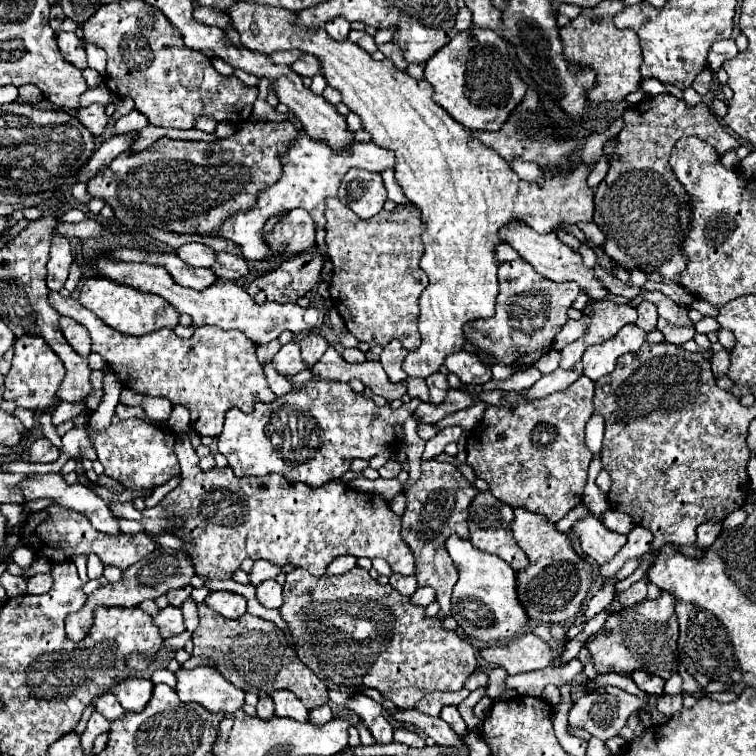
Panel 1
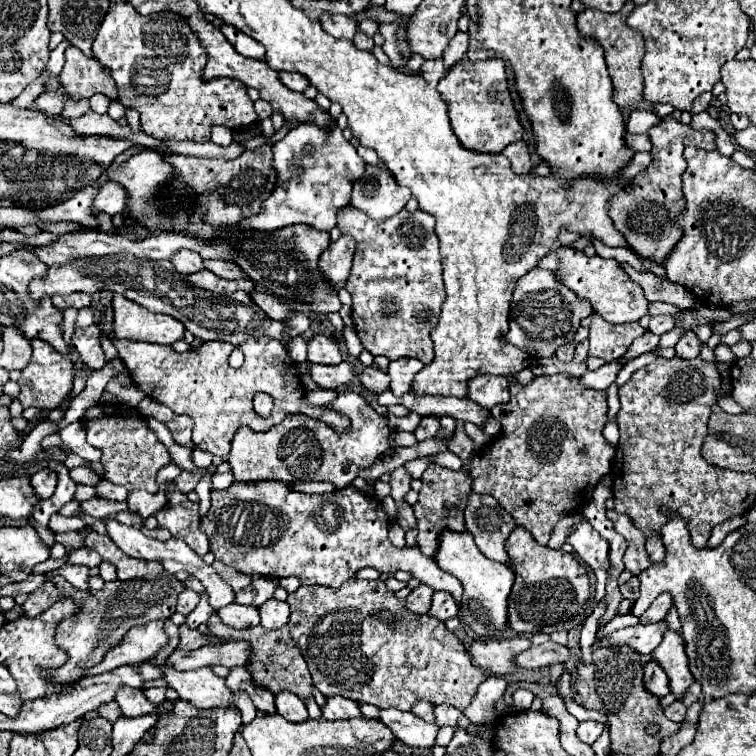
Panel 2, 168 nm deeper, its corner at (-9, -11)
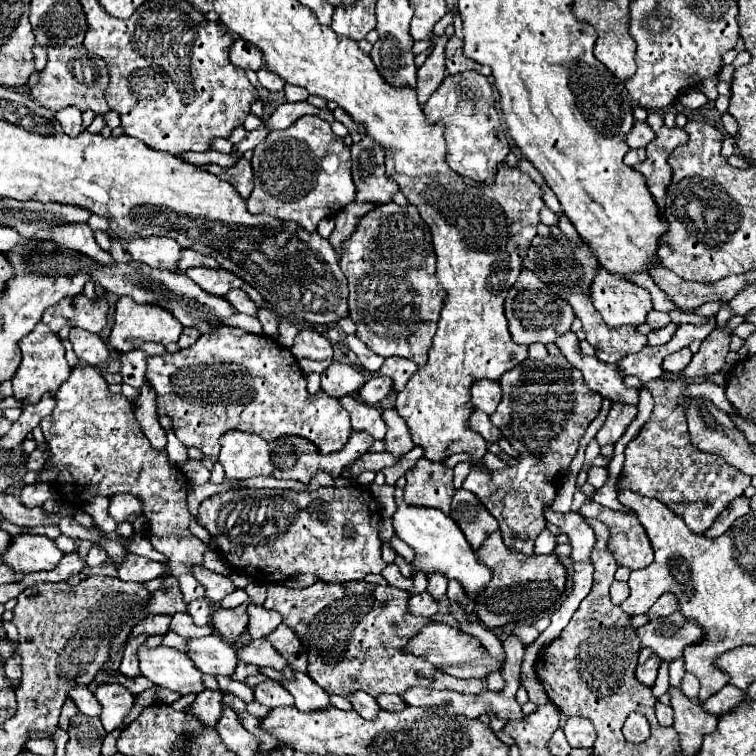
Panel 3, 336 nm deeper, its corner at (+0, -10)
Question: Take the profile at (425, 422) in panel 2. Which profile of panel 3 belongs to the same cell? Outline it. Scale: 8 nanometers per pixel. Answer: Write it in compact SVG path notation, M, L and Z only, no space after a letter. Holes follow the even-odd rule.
M382 409L382 417L388 423L388 433L384 437L386 451L390 451L392 455L408 453L414 447L414 441L410 439L410 431L406 427L406 421L394 409Z

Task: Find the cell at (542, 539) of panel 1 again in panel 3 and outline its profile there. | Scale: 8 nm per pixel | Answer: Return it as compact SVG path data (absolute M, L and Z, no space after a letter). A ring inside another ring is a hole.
M494 531L482 547L476 551L478 559L492 569L492 581L480 593L476 603L476 613L482 625L496 629L508 623L526 625L530 617L544 615L558 599L566 593L566 567L556 555L522 555L520 551L510 551L502 543L502 533Z

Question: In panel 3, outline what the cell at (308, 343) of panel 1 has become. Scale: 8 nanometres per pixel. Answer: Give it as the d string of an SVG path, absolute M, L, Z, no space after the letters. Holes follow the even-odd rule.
M302 329L296 339L294 345L290 347L292 355L296 359L314 359L314 361L324 361L324 359L332 359L332 343L330 339L322 337L318 331L314 329Z

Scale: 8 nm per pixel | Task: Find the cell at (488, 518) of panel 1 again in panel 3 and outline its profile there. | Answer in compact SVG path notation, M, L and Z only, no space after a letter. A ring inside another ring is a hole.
M458 489L452 499L452 513L450 517L458 523L462 533L466 535L468 543L478 551L484 539L498 529L498 521L482 507L478 497L466 489Z

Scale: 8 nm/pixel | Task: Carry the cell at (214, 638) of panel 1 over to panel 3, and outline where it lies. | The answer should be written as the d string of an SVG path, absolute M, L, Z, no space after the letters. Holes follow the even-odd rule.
M278 625L268 637L266 641L270 641L270 645L288 661L288 667L292 671L298 671L298 673L306 673L306 653L300 645L300 639L296 637L296 633L286 627L286 625Z

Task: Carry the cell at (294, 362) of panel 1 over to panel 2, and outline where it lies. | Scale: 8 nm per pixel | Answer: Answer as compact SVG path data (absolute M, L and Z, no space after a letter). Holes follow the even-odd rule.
M341 362L337 366L311 366L309 368L311 378L321 386L321 388L341 388L353 382L355 378L355 370L349 362Z

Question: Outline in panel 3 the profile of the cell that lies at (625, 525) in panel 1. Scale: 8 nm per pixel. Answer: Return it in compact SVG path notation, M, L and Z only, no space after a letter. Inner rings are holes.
M592 499L580 507L580 515L598 519L610 529L610 551L616 557L616 563L630 569L644 569L654 559L652 545L644 527L638 523L634 513L612 511Z

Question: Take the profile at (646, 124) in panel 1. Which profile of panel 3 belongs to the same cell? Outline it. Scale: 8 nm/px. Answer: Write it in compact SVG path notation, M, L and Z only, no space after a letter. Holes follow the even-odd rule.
M650 113L646 123L656 133L656 139L648 143L646 159L642 163L634 165L634 169L644 175L646 185L648 185L658 209L664 211L664 195L672 181L672 167L668 165L668 157L674 151L674 147L688 143L688 135L680 127L666 127L660 113Z

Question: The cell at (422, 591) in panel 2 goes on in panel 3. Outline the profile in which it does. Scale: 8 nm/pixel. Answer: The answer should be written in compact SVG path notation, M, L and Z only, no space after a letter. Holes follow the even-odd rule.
M426 591L420 593L420 595L412 595L408 599L408 607L410 607L412 615L422 615L426 619L430 619L438 613L438 603Z

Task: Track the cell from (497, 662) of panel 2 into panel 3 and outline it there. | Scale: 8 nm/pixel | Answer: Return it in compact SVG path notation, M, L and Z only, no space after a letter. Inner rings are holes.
M428 623L404 649L426 655L434 665L458 665L488 655L480 639L446 623Z

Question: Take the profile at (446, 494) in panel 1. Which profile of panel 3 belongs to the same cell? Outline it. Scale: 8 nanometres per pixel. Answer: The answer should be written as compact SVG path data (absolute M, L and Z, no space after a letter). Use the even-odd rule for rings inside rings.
M422 457L408 473L404 501L418 507L434 507L450 515L450 503L456 493L454 473L442 463L430 463Z

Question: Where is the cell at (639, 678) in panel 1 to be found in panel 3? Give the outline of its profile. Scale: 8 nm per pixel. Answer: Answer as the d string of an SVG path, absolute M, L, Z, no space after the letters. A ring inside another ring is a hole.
M642 649L640 659L638 659L638 667L636 667L636 679L642 685L652 687L656 681L656 675L658 675L658 667L660 667L660 659L656 657L656 653Z

